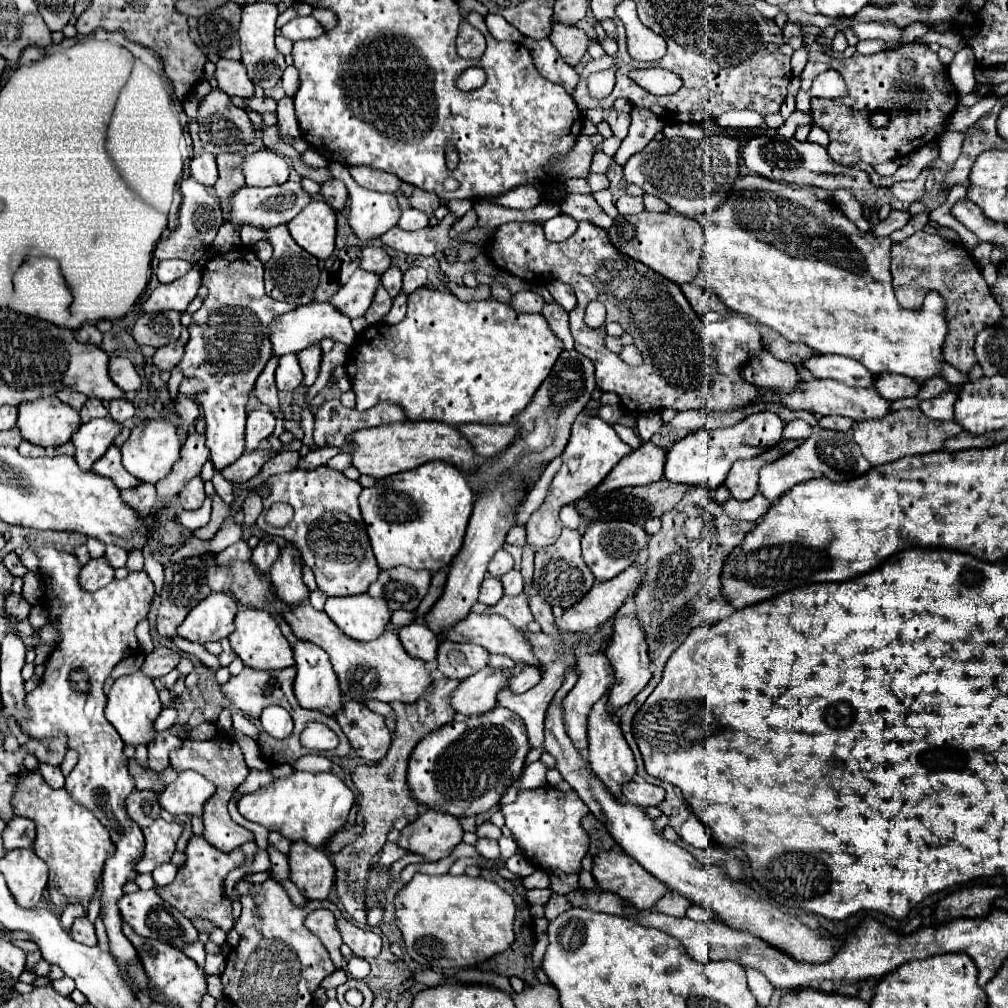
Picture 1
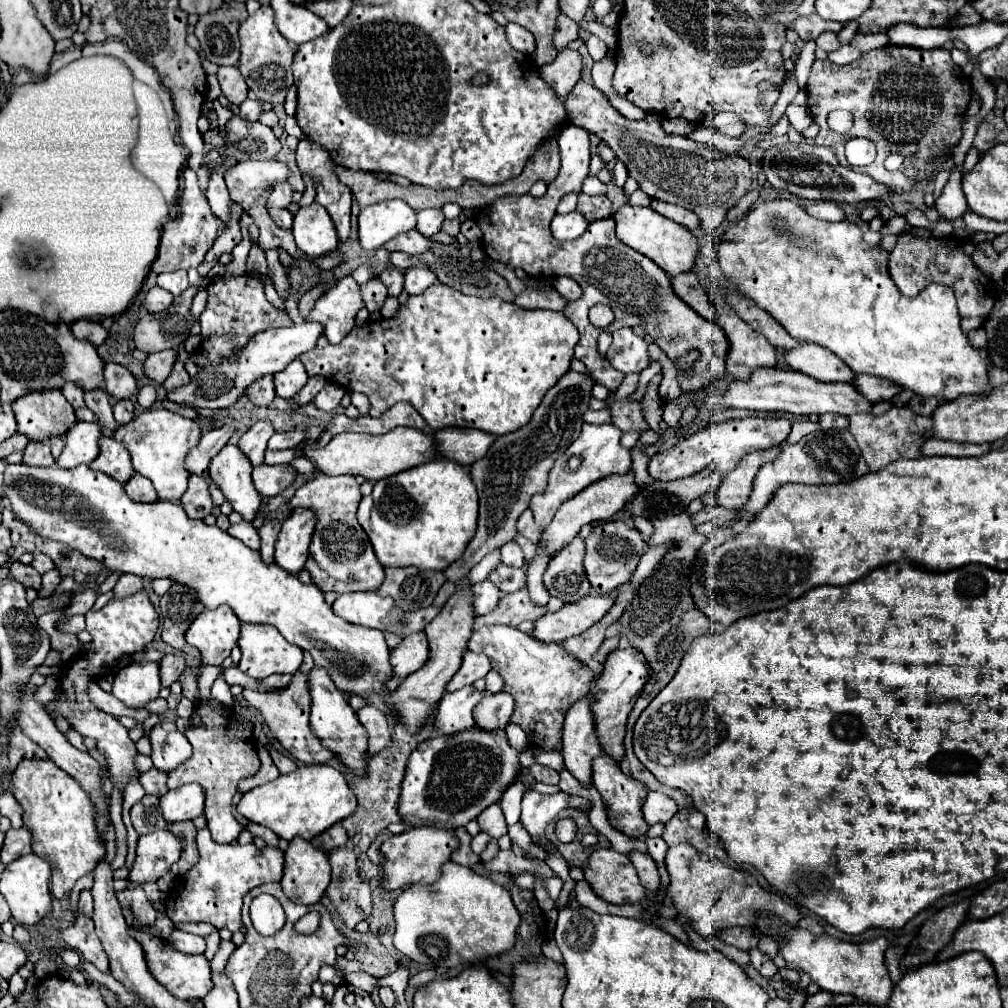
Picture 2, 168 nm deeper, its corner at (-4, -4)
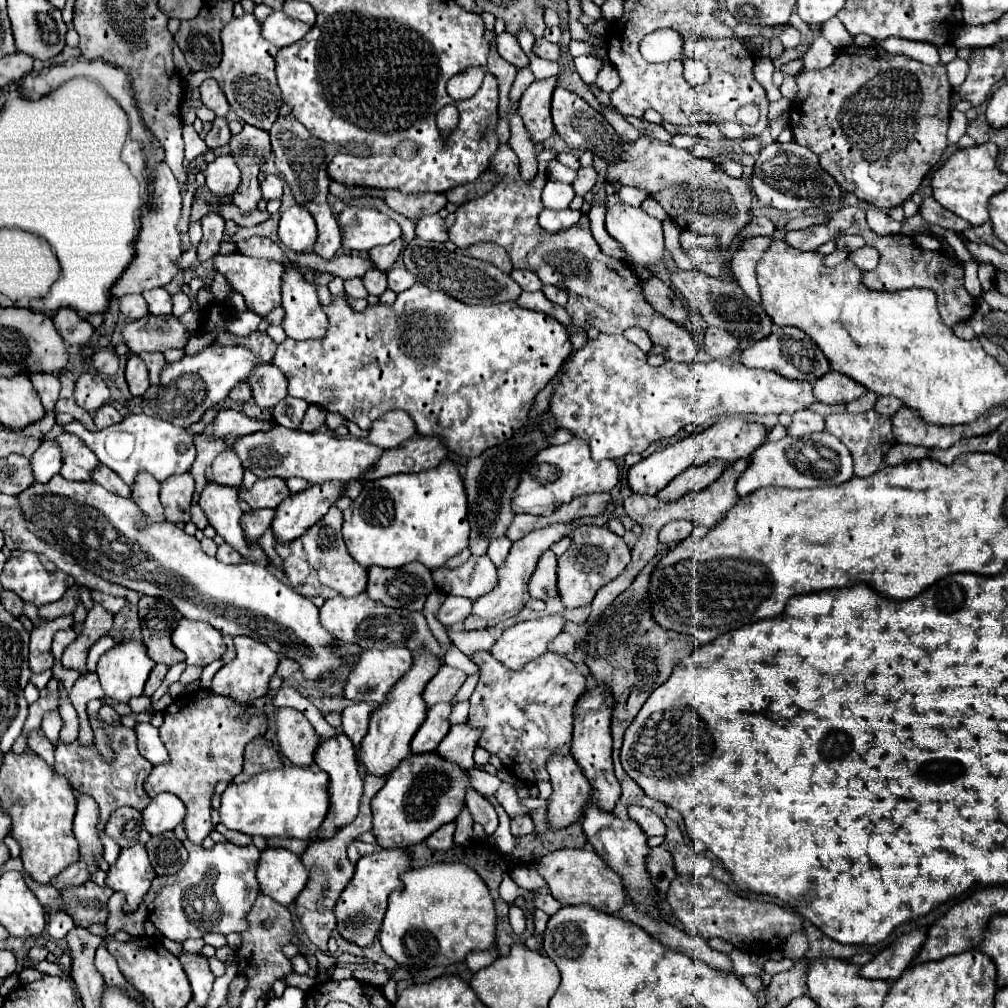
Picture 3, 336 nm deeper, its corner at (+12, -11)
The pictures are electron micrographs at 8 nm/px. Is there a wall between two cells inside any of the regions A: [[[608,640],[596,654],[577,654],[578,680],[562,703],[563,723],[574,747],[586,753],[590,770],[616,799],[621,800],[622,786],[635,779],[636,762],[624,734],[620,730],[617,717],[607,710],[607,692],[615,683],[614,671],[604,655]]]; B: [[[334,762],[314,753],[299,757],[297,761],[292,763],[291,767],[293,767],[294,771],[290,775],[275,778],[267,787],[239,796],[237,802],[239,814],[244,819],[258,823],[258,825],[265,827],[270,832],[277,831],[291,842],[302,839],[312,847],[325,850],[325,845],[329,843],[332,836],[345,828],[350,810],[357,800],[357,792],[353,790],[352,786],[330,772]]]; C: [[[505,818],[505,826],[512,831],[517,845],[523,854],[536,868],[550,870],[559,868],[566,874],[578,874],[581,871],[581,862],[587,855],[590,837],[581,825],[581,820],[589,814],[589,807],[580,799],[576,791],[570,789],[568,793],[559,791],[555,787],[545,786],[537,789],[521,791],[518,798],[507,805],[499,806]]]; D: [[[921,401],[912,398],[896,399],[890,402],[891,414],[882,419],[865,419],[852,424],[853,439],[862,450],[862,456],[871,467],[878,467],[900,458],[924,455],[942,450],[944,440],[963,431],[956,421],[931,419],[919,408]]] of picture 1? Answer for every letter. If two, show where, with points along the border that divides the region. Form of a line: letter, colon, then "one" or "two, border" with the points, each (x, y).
A: two, border (606, 694), (589, 710), (586, 723), (586, 752)
B: two, border (294, 770), (301, 769), (312, 772), (327, 770), (329, 772)
C: one
D: two, border (918, 407), (903, 407), (891, 412)

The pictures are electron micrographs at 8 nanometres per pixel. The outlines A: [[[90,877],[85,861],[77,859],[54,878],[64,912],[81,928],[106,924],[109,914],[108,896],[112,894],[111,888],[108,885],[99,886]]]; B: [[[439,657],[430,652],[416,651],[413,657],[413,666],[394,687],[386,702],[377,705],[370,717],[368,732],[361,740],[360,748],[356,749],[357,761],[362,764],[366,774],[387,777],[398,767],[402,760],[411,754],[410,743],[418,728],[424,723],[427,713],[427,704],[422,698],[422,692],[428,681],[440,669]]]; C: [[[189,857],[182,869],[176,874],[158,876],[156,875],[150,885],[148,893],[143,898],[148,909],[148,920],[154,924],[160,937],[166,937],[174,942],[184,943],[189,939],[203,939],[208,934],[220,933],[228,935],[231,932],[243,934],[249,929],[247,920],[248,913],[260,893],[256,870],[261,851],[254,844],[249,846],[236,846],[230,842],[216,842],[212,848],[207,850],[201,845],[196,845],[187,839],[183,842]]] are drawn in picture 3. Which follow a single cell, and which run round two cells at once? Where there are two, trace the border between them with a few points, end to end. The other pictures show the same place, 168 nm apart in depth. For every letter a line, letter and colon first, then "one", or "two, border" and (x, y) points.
A: two, border (89, 879), (80, 885), (70, 884), (58, 889)
B: one
C: one

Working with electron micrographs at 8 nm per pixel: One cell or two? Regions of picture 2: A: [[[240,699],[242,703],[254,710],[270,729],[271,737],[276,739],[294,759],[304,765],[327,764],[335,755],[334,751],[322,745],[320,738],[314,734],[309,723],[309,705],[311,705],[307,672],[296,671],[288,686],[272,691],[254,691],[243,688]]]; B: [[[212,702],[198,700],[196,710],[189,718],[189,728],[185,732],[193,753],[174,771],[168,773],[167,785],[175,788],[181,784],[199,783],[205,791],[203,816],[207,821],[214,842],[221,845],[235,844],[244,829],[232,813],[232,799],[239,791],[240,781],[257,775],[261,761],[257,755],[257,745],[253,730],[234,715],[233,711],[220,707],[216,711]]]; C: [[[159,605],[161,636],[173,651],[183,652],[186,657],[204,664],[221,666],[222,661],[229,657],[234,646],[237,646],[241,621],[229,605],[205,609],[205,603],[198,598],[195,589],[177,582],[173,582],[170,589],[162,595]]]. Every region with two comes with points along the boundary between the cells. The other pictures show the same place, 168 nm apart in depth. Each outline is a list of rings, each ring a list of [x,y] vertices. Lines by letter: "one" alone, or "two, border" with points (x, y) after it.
A: one
B: one
C: two, border (205, 610), (187, 627), (184, 634), (184, 638), (199, 651), (200, 660)

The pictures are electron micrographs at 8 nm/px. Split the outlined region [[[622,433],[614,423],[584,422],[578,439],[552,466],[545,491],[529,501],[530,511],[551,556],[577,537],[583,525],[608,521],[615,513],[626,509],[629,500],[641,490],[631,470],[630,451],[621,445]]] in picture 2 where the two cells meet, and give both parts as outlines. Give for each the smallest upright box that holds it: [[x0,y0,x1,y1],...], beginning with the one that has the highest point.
[[529,423,633,533],[542,470,641,556]]

